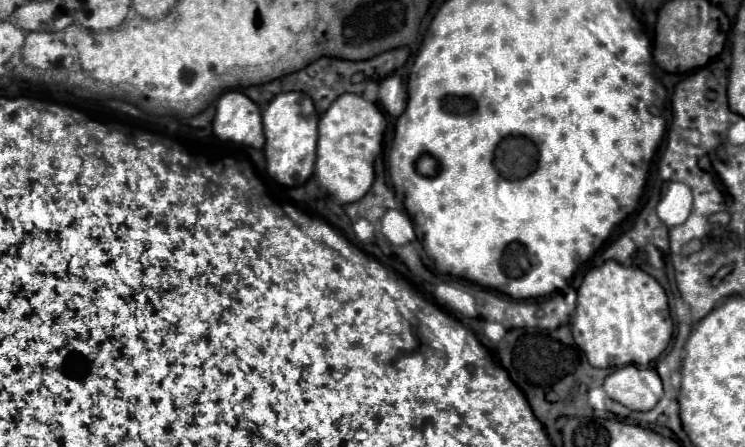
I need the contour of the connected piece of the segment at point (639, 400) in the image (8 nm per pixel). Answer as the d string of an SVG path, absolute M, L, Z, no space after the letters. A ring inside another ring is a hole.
M627 365L607 375L605 393L631 411L649 411L663 395L663 385L655 369Z

